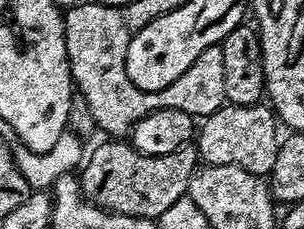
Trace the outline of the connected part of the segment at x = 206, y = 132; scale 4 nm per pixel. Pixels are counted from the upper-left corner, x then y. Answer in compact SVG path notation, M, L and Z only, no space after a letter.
M220 104L208 117L202 118L198 126L197 152L200 162L205 165L232 165L260 175L270 174L281 140L278 128L274 109L266 104Z

